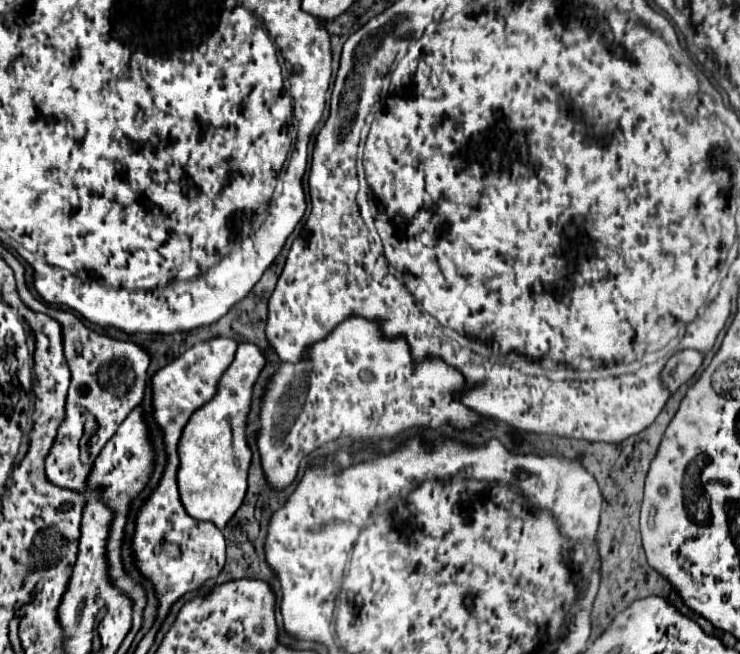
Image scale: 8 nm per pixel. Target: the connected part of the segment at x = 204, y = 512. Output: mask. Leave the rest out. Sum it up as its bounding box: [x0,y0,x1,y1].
[177,343,265,529]

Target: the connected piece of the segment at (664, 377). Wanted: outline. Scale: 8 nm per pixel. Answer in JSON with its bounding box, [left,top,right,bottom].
[661,351,703,393]

